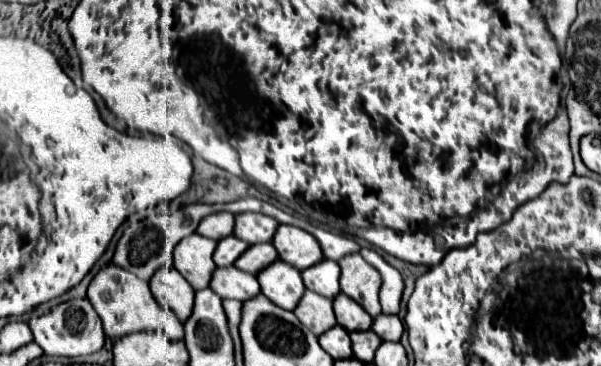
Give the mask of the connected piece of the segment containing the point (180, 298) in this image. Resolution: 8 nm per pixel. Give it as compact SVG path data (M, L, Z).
M159 268L149 280L149 284L155 300L161 306L173 310L181 322L191 316L195 290L175 268Z

